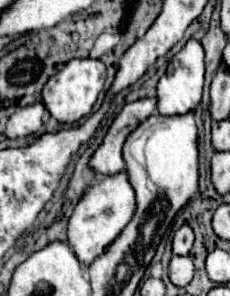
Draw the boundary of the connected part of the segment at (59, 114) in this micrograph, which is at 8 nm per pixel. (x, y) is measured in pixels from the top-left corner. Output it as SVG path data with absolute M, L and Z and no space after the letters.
M90 57L72 59L54 77L48 79L48 83L42 91L44 107L60 123L76 123L92 111L92 107L104 87L104 79L106 79L106 65L100 59L90 59Z

